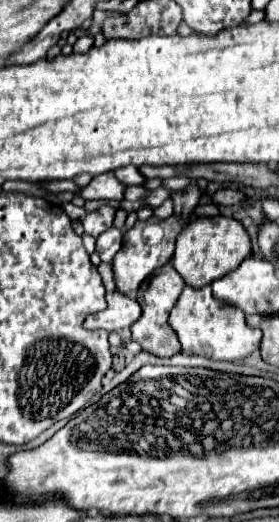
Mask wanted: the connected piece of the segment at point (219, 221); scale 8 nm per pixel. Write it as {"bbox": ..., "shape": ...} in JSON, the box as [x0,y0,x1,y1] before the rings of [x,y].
{"bbox":[173,215,251,289],"shape":[[[223,215],[197,217],[189,221],[189,225],[185,225],[185,229],[179,233],[173,265],[177,273],[183,277],[183,281],[189,287],[197,289],[235,271],[249,253],[251,253],[251,239],[239,221]]]}

